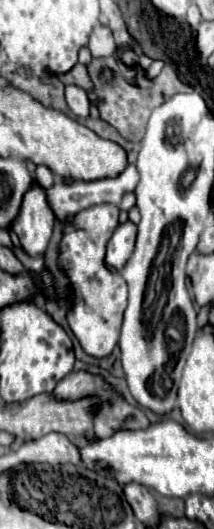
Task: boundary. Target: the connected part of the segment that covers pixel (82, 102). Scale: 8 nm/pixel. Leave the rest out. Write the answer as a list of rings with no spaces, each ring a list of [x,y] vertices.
[[[68,84],[68,86],[66,86],[66,100],[68,100],[70,110],[72,110],[76,116],[88,118],[88,114],[90,114],[90,100],[88,100],[88,96],[86,96],[86,92],[84,92],[82,88]]]

